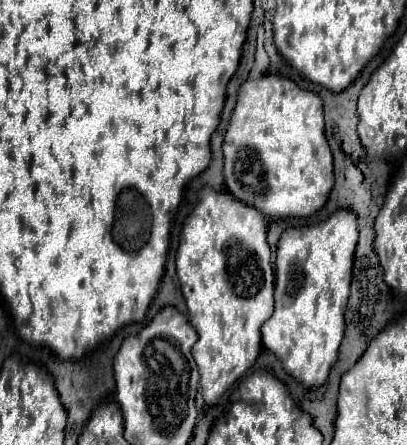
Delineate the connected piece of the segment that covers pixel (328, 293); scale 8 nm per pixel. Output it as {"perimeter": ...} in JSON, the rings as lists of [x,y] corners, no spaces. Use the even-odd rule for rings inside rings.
{"perimeter":[[[338,211],[328,221],[310,227],[296,227],[284,231],[278,241],[276,257],[276,289],[274,289],[274,313],[262,325],[262,343],[284,365],[284,371],[308,389],[318,389],[326,383],[332,365],[336,363],[336,351],[344,335],[344,309],[350,295],[354,249],[358,241],[356,215],[350,211]]]}

